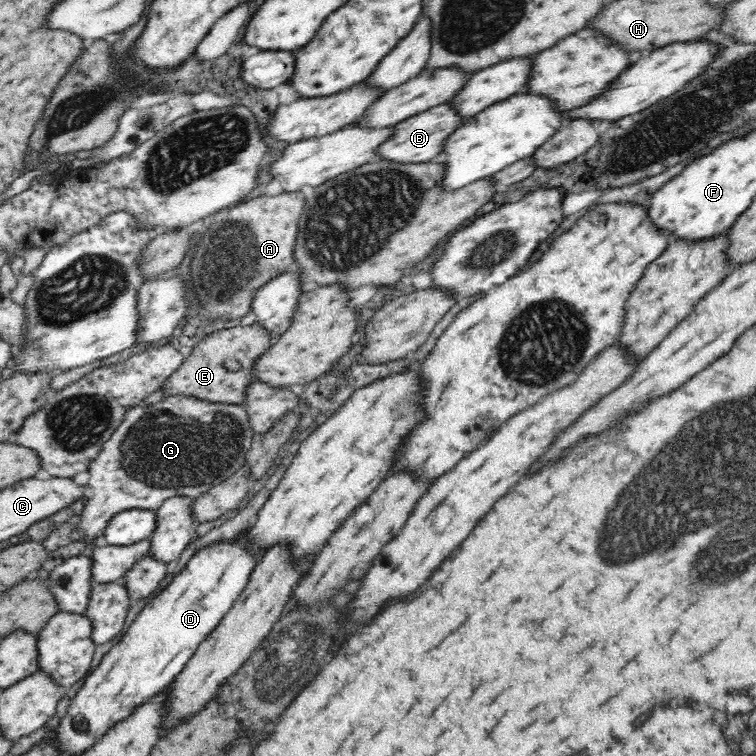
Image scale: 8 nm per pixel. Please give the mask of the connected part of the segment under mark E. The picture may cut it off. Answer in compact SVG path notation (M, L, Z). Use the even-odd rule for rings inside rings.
M260 325L236 326L228 329L221 329L206 335L193 342L192 353L184 359L176 372L173 372L161 385L163 397L173 397L174 395L184 395L186 397L196 397L208 403L222 403L230 405L242 405L244 402L244 392L252 381L250 370L254 368L254 362L258 361L258 356L264 354L273 345L273 339L266 329ZM227 360L236 360L240 364L237 370L227 369L224 364Z

